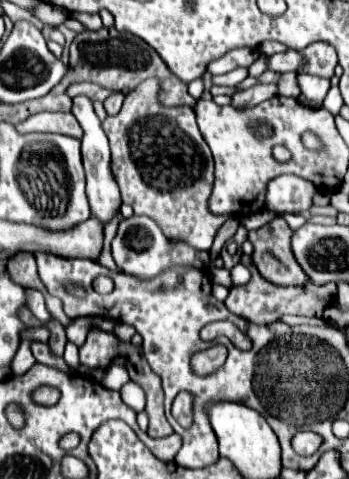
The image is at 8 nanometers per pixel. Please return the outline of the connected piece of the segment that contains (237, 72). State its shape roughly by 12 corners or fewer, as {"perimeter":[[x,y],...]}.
{"perimeter":[[238,67],[226,75],[214,75],[214,85],[234,87],[248,77],[248,69]]}

